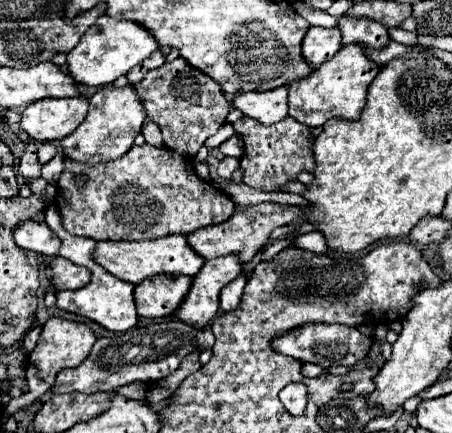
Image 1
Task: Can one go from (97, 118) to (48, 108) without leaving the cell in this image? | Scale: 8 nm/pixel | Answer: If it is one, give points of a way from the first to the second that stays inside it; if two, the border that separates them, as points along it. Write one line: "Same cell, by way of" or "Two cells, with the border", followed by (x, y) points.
Two cells, with the border (57, 143), (66, 136), (72, 135), (72, 132), (75, 132), (86, 119), (89, 100)

